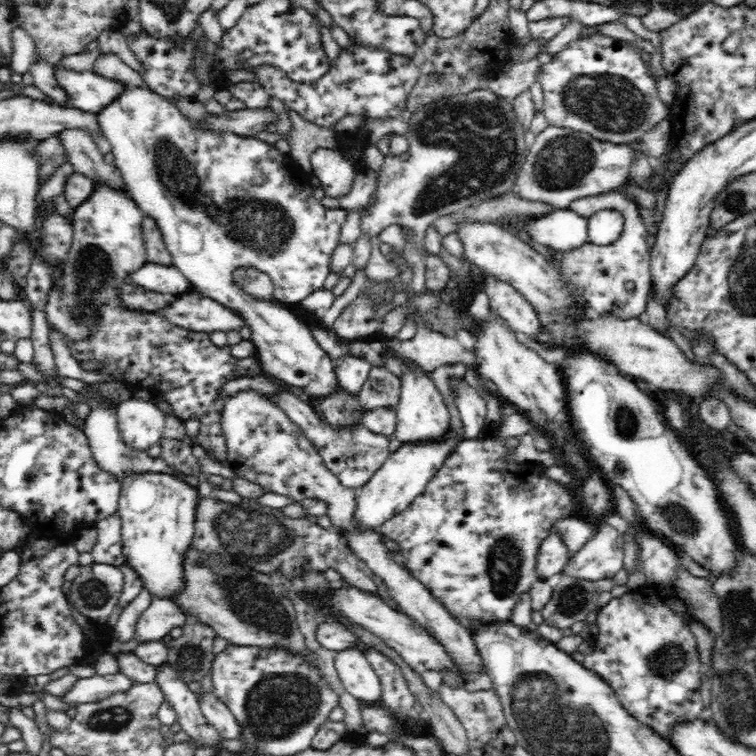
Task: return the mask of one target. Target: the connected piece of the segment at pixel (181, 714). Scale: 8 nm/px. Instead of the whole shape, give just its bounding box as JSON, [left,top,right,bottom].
[155,663,221,746]

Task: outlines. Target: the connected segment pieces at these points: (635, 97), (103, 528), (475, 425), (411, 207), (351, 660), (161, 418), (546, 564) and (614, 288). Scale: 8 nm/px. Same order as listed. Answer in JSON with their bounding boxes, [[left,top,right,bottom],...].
[[536,34,670,144],[91,514,126,568],[455,382,487,439],[360,87,525,291],[334,647,382,705],[117,396,166,451],[537,532,573,581],[558,188,651,319]]

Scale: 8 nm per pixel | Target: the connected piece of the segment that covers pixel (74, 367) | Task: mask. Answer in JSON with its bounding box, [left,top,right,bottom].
[48,328,115,384]

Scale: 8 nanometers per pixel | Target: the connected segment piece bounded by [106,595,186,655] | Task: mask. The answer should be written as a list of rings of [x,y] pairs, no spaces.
[[[151,595],[150,605],[139,616],[134,638],[122,642],[113,636],[107,643],[106,650],[115,655],[135,651],[140,643],[162,639],[172,628],[183,627],[185,622],[186,614],[171,599]]]

